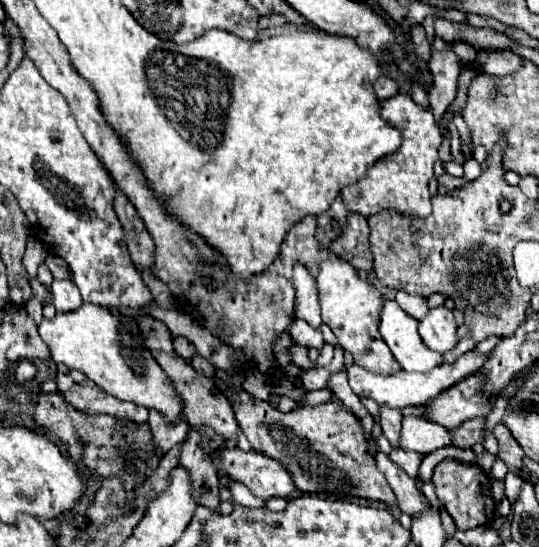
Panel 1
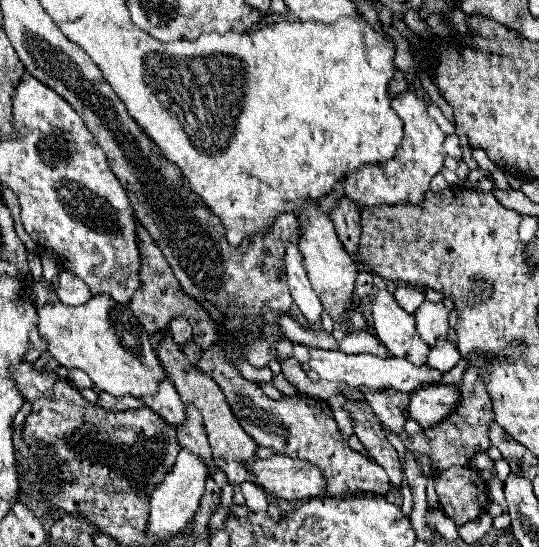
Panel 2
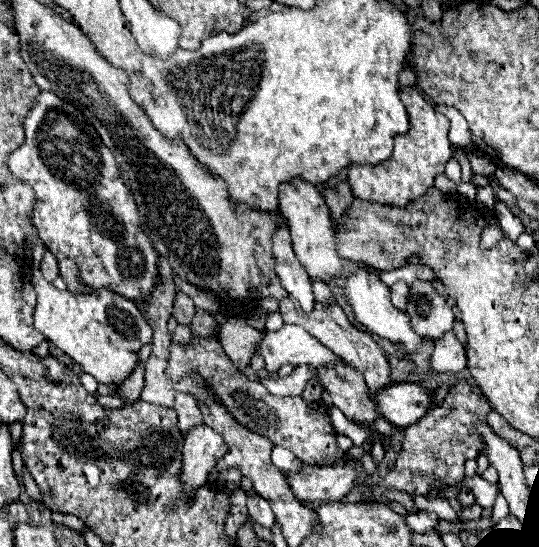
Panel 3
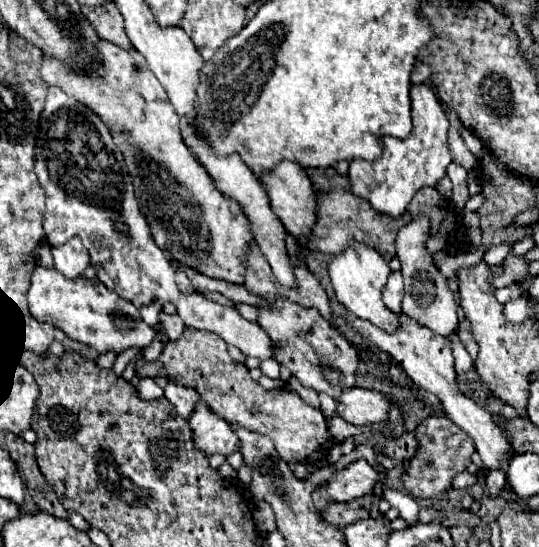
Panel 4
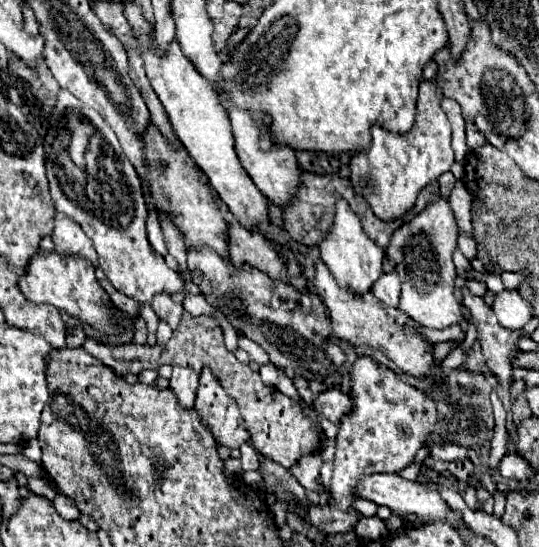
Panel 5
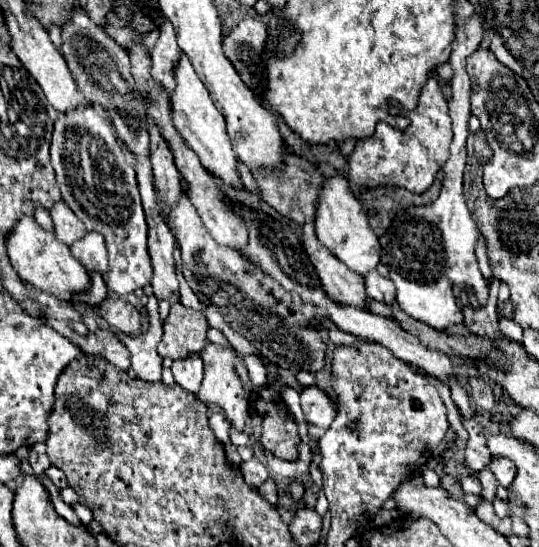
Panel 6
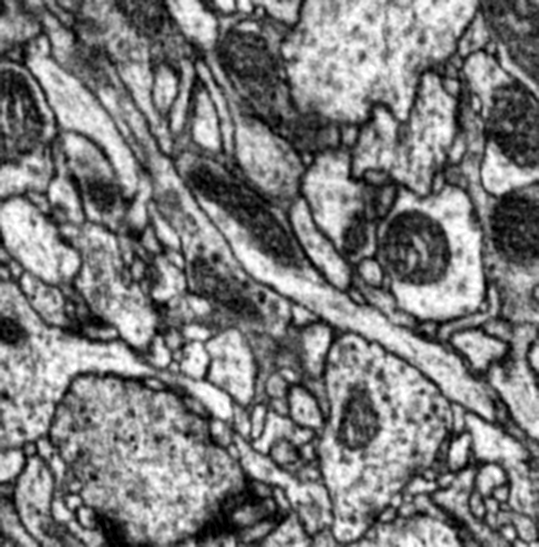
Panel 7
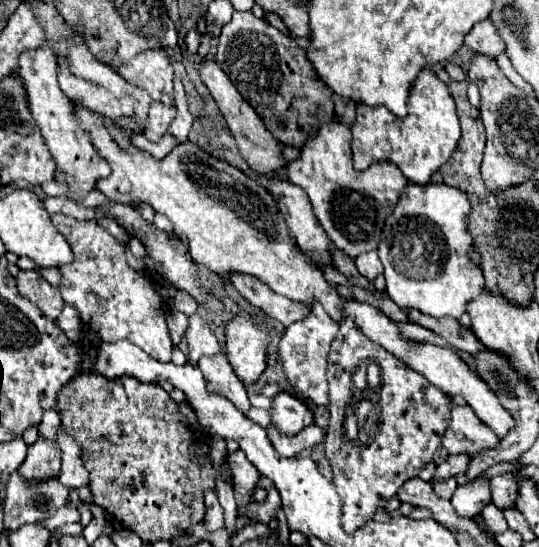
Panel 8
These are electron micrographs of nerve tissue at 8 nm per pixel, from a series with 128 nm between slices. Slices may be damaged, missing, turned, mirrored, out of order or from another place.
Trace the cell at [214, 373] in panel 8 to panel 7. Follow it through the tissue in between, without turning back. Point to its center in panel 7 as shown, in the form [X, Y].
[242, 420]

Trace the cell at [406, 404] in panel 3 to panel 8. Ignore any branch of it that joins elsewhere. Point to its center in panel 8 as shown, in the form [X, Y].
[290, 414]

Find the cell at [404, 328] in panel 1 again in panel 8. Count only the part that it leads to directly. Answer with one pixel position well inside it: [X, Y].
[352, 207]

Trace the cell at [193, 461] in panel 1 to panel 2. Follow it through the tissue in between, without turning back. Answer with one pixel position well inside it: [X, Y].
[192, 436]

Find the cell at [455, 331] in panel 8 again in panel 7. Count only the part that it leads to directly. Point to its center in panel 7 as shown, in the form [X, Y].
[482, 351]

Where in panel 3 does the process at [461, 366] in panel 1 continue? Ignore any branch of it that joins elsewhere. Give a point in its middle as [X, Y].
[292, 345]

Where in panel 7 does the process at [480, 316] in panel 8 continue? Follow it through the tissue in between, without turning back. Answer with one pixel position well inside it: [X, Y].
[518, 386]

